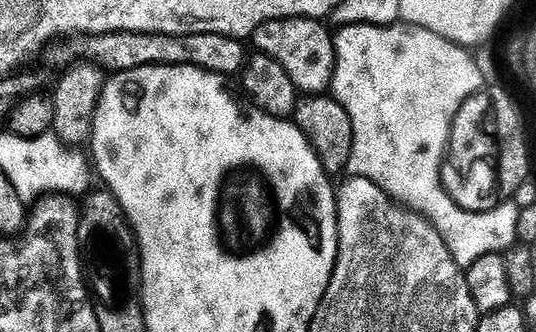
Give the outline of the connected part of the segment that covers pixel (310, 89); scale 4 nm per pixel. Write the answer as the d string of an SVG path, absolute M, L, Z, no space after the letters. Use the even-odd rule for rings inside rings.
M276 19L273 25L267 27L277 27L279 31L271 33L265 31L265 43L261 41L261 30L255 29L251 36L251 43L262 55L270 55L291 77L291 81L297 86L298 92L309 97L317 97L330 90L333 82L333 66L337 64L335 49L333 48L334 36L329 35L325 28L326 24L320 19Z

